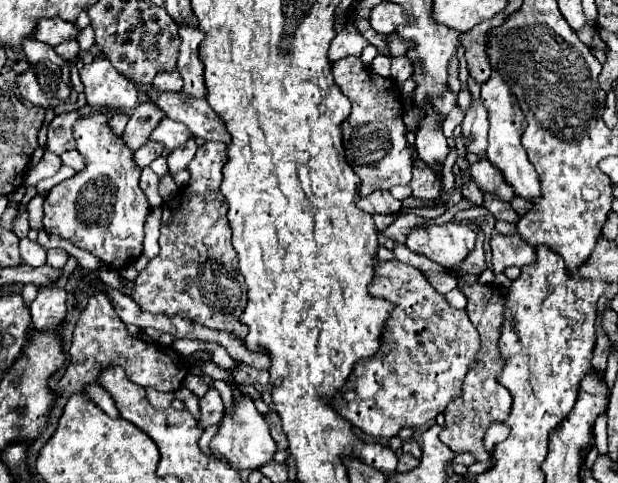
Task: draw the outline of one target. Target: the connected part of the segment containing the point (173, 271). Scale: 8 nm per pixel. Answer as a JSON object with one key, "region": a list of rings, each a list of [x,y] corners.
{"region":[[[208,141],[198,147],[194,159],[190,161],[190,183],[180,189],[174,197],[162,203],[162,229],[160,229],[160,255],[150,259],[148,267],[138,275],[132,299],[150,313],[164,313],[168,317],[184,317],[204,327],[216,331],[228,331],[238,335],[240,339],[246,337],[248,329],[240,323],[240,313],[246,307],[246,283],[242,273],[238,273],[238,257],[232,247],[232,231],[226,219],[226,199],[220,193],[222,181],[222,167],[228,161],[226,151],[220,151],[222,145],[214,143],[212,151],[208,151]]]}

